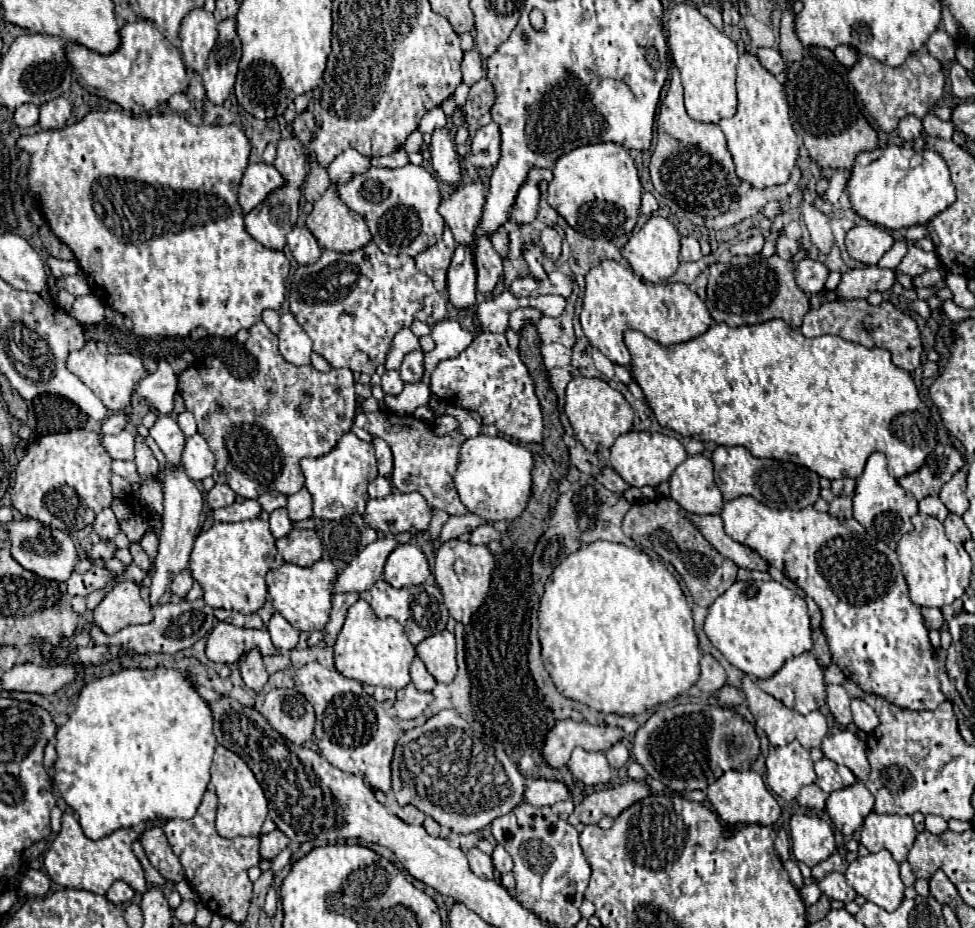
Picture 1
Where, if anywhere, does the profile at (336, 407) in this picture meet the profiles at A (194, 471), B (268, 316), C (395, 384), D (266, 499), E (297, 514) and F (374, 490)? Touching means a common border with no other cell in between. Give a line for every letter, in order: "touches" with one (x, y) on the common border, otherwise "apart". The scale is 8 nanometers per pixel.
A: touches (210, 450)
B: touches (268, 327)
C: apart
D: touches (272, 491)
E: touches (296, 491)
F: apart

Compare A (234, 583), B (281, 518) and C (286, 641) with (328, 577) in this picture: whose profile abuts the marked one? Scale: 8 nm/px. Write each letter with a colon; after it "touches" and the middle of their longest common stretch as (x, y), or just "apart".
A: touches (265, 576)
B: apart
C: touches (287, 620)

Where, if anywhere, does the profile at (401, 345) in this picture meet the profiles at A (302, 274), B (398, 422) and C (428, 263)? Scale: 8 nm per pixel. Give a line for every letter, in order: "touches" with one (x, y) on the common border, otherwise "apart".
A: touches (391, 342)
B: apart
C: apart

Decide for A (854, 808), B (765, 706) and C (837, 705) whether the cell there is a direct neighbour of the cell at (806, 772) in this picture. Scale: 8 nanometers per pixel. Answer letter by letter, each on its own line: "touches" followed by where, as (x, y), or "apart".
A: apart
B: touches (792, 741)
C: apart

